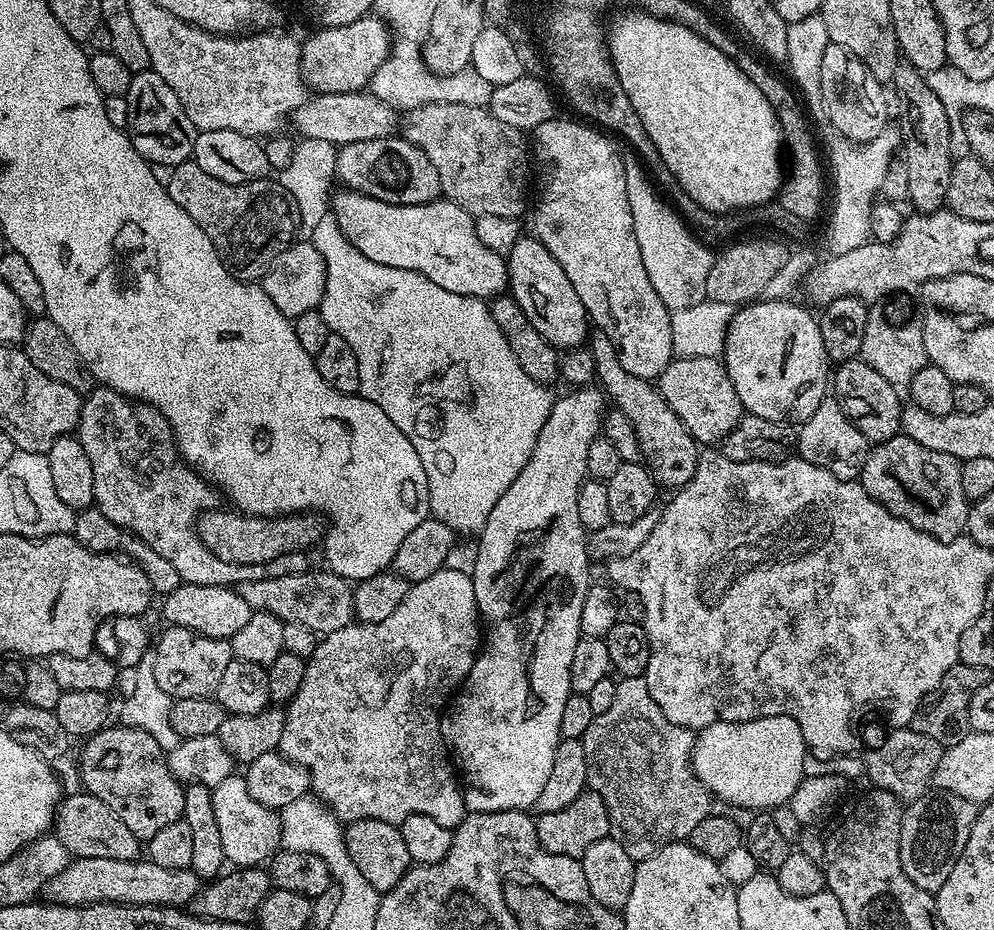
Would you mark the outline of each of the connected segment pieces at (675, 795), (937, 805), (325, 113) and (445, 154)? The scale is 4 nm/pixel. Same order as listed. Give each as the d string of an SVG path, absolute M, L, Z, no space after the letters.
M626 676L617 683L610 710L592 719L590 730L586 730L582 739L586 750L587 787L602 798L608 811L611 839L618 841L632 860L645 860L667 844L687 841L694 826L713 811L713 797L692 772L693 729L670 722L666 714L658 710L658 702L650 698L643 676Z
M939 790L919 796L904 808L900 827L900 857L902 870L906 870L906 878L910 878L914 886L935 894L942 882L950 878L950 870L954 870L954 862L958 862L970 838L977 811L978 806L974 802Z
M371 91L347 92L346 94L316 94L305 99L302 106L298 106L290 117L291 123L296 123L299 134L305 140L321 140L337 146L350 142L366 142L374 138L386 138L393 135L398 128L398 112L386 102L382 102Z
M454 102L423 104L411 109L405 116L408 117L405 120L403 117L402 120L403 139L409 140L411 144L416 144L418 150L422 150L422 154L426 154L426 158L430 158L430 162L434 162L434 170L438 170L438 182L440 183L443 199L452 200L458 206L462 206L462 210L466 210L474 218L478 216L497 216L498 218L514 220L523 217L524 207L528 204L528 148L530 152L530 144L529 141L528 144L524 141L525 133L521 129L514 126L506 126L506 122L498 122L498 118L494 118L494 114L488 111L487 107L479 108L478 106L466 106L465 104L455 104Z

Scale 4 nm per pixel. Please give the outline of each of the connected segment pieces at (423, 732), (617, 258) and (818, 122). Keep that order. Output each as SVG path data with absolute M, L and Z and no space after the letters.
M442 567L434 574L430 574L430 578L415 581L409 587L406 598L402 598L402 606L398 606L398 610L394 610L394 614L390 614L390 618L382 618L382 622L373 624L359 622L347 624L342 630L327 633L317 643L314 654L307 657L306 678L302 678L302 687L286 708L286 726L282 730L282 742L278 749L280 755L288 760L293 760L298 766L302 766L308 771L311 791L323 804L327 804L331 808L337 820L341 822L381 820L398 826L403 820L414 814L424 814L434 818L434 822L442 822L442 826L454 830L464 820L466 809L457 769L450 759L449 749L440 732L440 717L442 705L449 699L448 688L455 689L470 674L476 661L476 653L481 651L481 648L482 621L478 602L474 598L474 582L471 576L458 574L458 570Z
M553 118L542 122L534 130L535 151L536 148L540 151L548 167L548 185L536 204L534 235L542 241L546 250L550 250L550 254L554 254L554 258L558 258L558 266L566 270L566 278L570 278L570 286L574 286L578 298L582 298L582 306L588 312L589 321L608 335L616 348L620 365L630 374L652 382L674 359L671 344L672 312L651 285L643 265L642 252L638 250L638 238L634 238L634 218L630 214L630 202L626 194L624 156L616 149L617 141L611 135L579 119L571 119Z
M817 14L810 18L802 19L797 23L791 24L787 30L787 61L786 66L790 68L793 78L796 80L795 87L802 95L803 103L805 104L809 119L813 125L818 129L820 127L820 138L824 143L826 142L826 160L830 171L830 178L834 180L834 204L830 214L830 240L833 244L833 251L835 254L850 254L850 250L858 250L858 246L869 243L872 235L871 230L871 212L874 201L877 199L880 187L883 184L883 179L886 172L891 167L894 157L901 151L902 148L902 132L898 127L893 126L885 127L884 131L878 134L878 138L874 142L876 152L864 152L865 150L861 145L853 144L852 141L847 140L841 131L830 122L829 111L826 110L826 100L822 95L822 57L825 53L826 46L831 43L829 35L826 31L826 24L823 19Z

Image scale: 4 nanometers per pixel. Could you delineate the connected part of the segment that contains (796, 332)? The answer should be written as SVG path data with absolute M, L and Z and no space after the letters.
M791 299L761 300L749 302L737 307L725 336L722 359L724 369L730 374L730 382L734 382L734 390L738 390L741 409L747 415L766 418L770 422L802 422L818 410L818 406L826 398L830 388L830 361L826 346L822 346L820 322L815 315L811 316L800 304Z

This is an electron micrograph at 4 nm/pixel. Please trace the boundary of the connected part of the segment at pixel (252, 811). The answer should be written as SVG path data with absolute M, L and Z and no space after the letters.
M233 774L218 782L218 786L212 789L212 801L218 831L222 837L224 859L229 865L236 868L254 868L276 855L281 847L279 815L251 796L250 790L246 790L243 775Z

